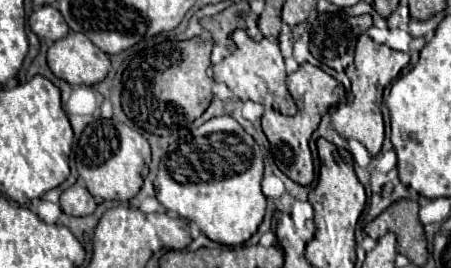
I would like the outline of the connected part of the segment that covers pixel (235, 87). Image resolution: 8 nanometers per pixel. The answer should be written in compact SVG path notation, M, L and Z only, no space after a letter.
M236 29L232 39L236 43L236 51L212 67L214 81L226 83L230 87L230 91L240 101L250 99L250 101L262 103L266 107L272 107L272 109L280 111L282 115L294 115L298 109L296 109L296 103L286 89L286 69L284 69L284 59L280 55L278 43L272 43L266 37L262 41L254 41L242 29Z

